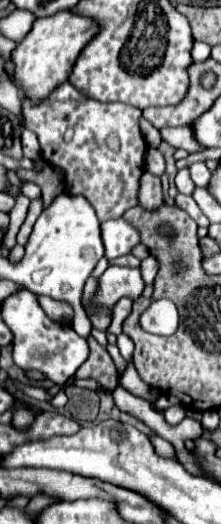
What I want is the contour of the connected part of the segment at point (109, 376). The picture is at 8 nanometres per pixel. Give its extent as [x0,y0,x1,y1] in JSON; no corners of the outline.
[75,337,117,391]

